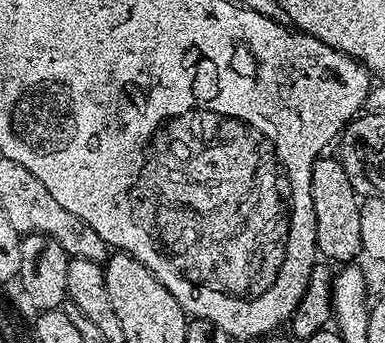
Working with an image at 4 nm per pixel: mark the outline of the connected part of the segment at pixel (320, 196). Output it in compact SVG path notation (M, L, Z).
M318 157L314 160L311 169L311 201L315 217L317 250L326 260L338 259L338 264L345 265L356 260L353 259L356 255L362 254L359 237L359 196L353 190L340 158L325 158Z

